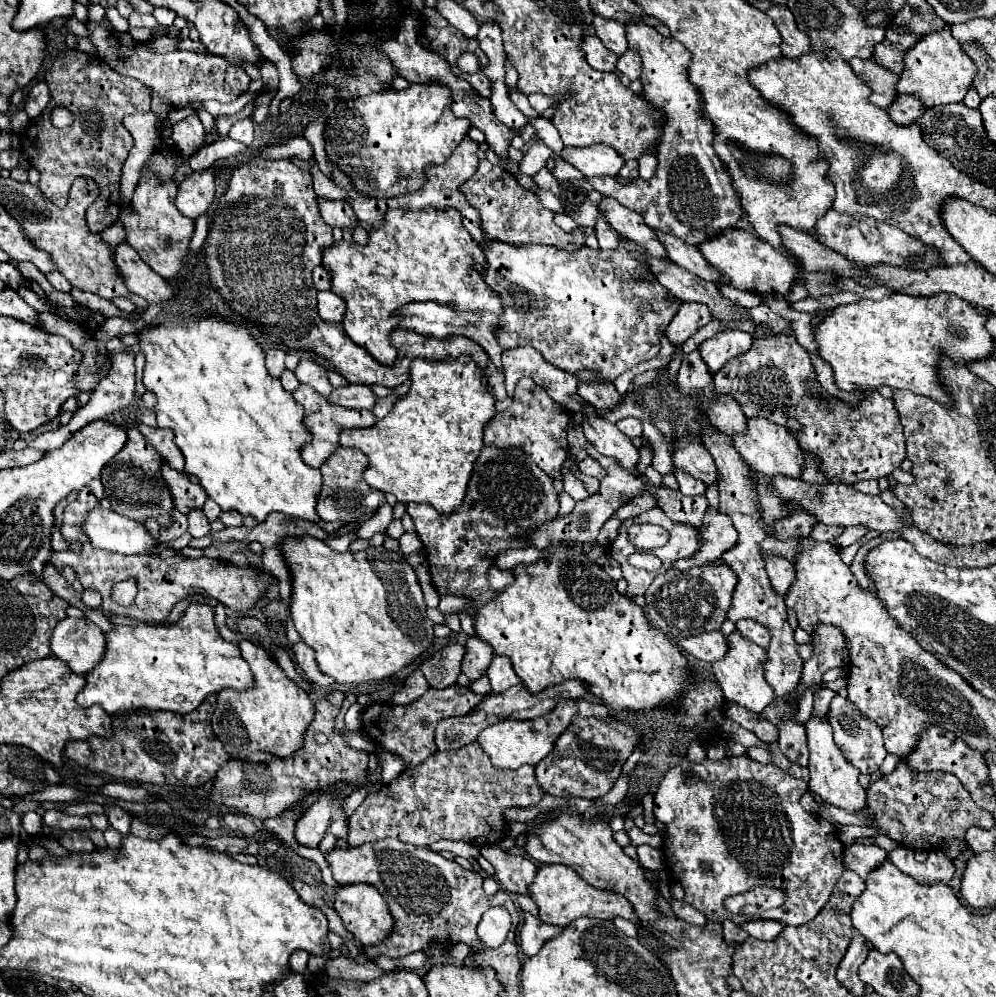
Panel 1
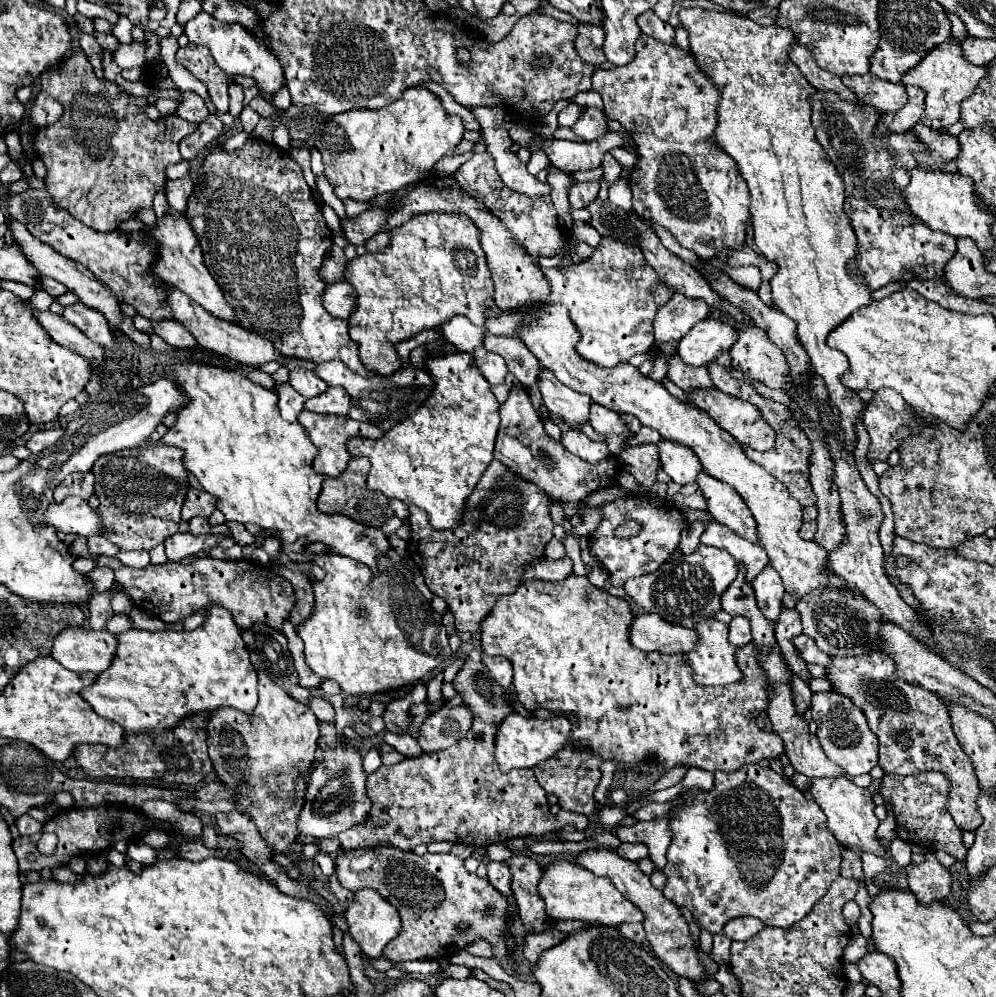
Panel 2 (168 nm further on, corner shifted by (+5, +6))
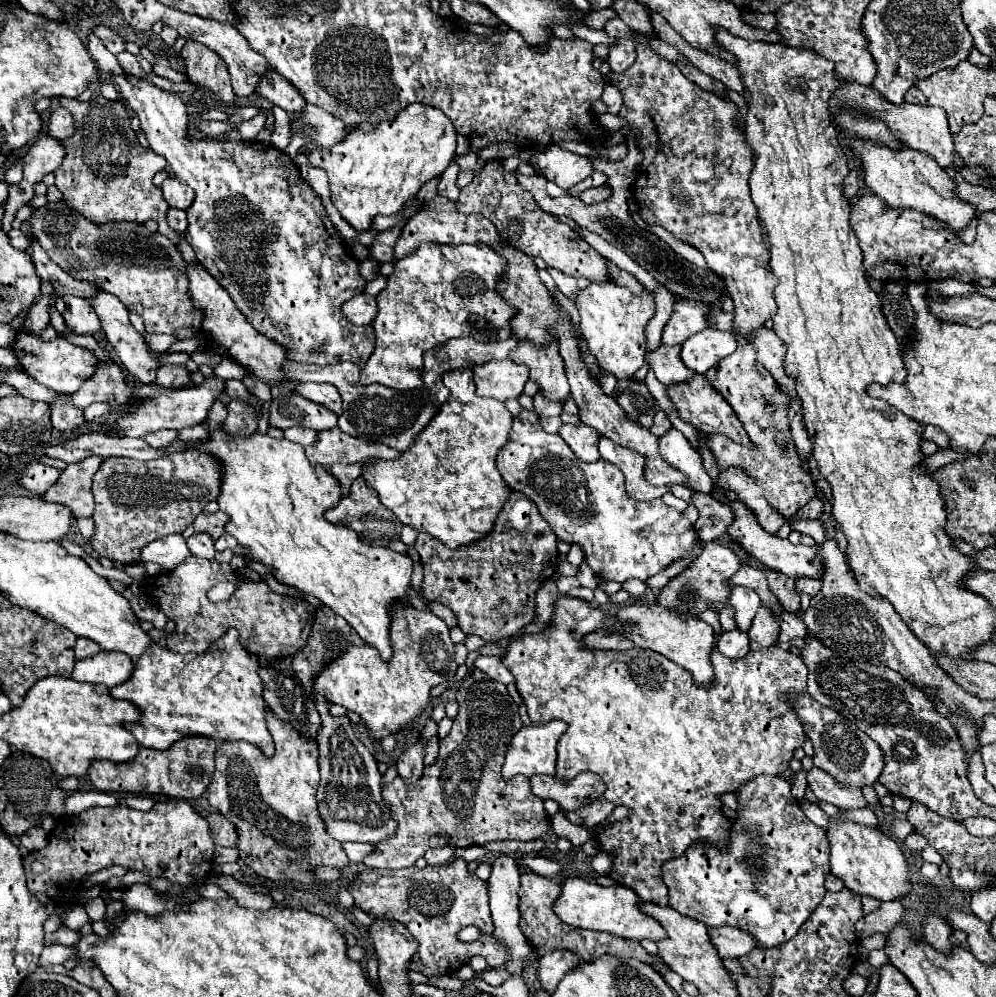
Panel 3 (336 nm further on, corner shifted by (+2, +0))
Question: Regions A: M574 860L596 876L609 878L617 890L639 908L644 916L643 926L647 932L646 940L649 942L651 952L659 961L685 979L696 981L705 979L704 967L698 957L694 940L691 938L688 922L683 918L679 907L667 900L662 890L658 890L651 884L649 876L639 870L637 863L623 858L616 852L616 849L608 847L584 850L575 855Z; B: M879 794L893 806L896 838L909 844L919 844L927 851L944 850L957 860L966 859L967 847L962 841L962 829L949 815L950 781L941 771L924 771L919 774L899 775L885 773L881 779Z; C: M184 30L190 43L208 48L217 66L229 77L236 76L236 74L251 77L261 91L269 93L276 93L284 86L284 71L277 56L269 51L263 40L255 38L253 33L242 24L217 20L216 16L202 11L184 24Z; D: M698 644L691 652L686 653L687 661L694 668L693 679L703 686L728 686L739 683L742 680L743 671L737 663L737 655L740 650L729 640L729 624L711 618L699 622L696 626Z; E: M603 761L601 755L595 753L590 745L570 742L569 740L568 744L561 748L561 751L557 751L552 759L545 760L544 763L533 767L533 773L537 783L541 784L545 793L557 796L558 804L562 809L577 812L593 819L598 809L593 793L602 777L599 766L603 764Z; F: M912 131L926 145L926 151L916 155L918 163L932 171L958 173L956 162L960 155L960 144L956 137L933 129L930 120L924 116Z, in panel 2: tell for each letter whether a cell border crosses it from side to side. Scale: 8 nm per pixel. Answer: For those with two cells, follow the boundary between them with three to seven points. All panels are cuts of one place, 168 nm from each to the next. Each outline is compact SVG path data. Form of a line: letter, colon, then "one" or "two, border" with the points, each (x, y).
A: one
B: one
C: one
D: one
E: one
F: one

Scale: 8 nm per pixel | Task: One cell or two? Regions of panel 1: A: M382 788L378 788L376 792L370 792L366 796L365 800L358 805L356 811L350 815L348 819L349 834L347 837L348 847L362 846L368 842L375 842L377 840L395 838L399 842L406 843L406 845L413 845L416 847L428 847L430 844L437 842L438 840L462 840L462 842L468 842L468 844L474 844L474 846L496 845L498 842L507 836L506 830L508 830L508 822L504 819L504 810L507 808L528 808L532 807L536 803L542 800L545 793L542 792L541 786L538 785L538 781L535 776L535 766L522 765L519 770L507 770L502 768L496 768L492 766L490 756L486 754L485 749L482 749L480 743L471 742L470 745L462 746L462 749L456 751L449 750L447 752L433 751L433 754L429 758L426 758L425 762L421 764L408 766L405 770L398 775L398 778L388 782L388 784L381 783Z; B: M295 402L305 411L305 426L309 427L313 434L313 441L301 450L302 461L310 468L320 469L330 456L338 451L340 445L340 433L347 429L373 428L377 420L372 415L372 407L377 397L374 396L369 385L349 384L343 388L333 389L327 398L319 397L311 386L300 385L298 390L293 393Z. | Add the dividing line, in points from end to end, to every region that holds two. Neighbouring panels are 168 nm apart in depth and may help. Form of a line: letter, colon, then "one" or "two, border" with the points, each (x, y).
A: one
B: two, border (327, 399), (330, 403), (339, 405), (342, 408), (370, 410)

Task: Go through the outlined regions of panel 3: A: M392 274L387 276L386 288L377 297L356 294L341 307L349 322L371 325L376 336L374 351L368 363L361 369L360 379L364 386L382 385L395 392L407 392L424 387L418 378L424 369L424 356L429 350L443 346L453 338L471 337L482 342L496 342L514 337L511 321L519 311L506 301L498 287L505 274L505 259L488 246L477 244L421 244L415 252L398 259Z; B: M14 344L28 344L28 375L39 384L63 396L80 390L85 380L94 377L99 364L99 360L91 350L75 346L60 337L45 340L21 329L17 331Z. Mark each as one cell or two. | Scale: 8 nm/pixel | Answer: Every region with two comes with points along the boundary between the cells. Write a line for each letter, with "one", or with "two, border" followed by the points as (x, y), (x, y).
A: two, border (376, 297), (376, 314), (371, 324)
B: one

